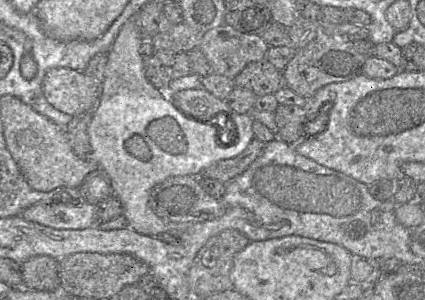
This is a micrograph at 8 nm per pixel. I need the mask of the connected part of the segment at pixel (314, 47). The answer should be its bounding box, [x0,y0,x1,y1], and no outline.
[282,34,374,99]

